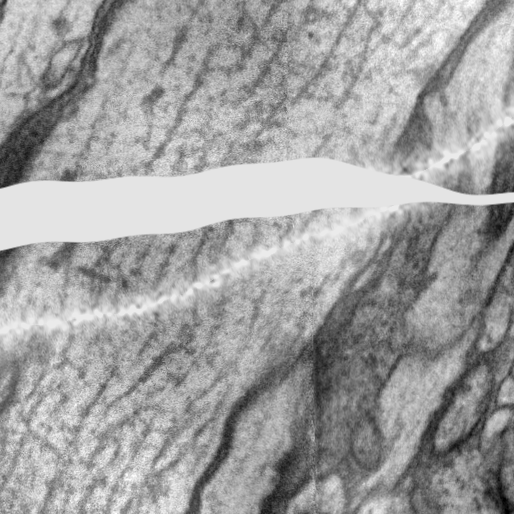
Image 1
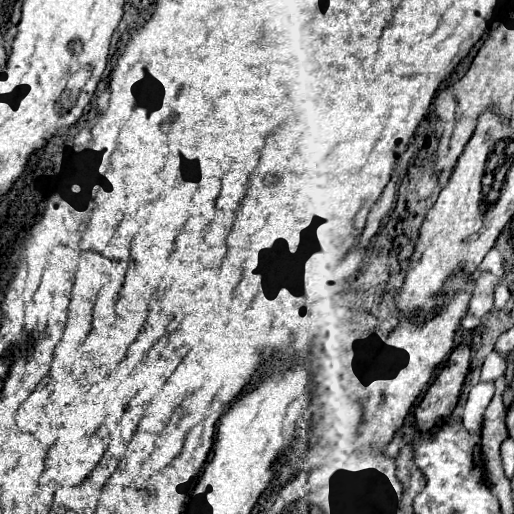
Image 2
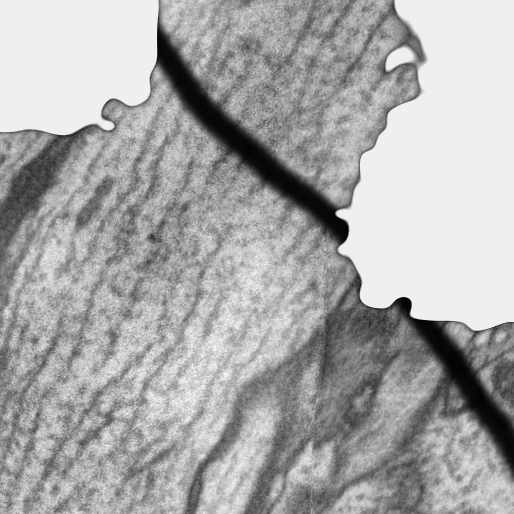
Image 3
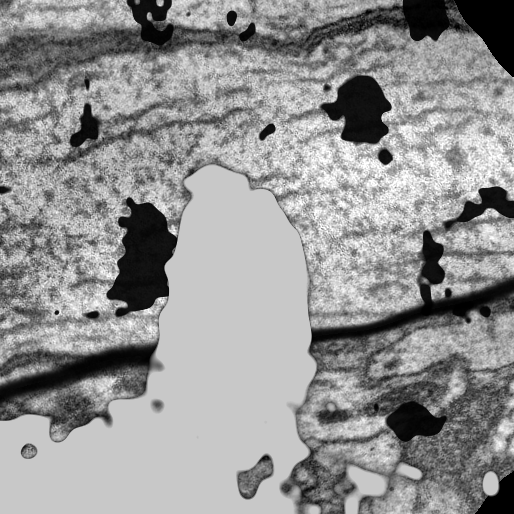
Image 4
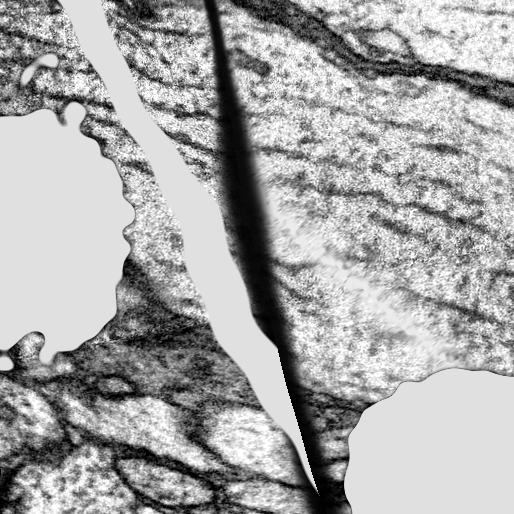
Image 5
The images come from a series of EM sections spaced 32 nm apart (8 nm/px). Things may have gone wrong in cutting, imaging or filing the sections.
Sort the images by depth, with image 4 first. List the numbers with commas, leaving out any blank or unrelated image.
4, 3, 5, 1, 2

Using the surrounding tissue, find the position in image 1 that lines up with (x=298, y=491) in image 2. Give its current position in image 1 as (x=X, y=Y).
(x=309, y=499)

